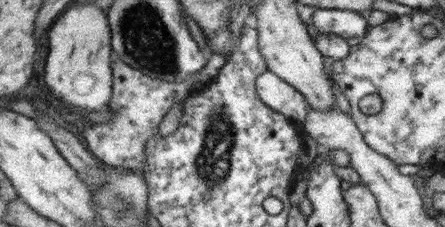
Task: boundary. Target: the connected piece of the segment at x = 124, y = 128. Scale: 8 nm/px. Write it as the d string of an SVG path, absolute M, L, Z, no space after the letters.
M214 52L200 70L182 82L168 82L159 78L150 78L140 70L128 66L124 61L113 60L112 100L108 104L112 118L108 122L93 123L88 121L83 131L88 150L106 164L121 171L134 171L141 174L145 162L147 140L159 132L158 124L174 103L184 102L186 96L197 82L206 83L212 80L225 65L228 55Z

